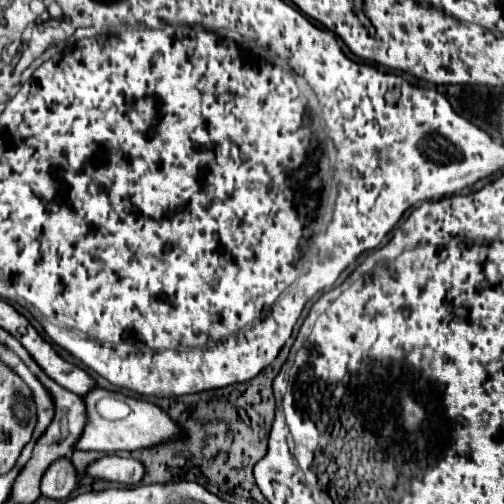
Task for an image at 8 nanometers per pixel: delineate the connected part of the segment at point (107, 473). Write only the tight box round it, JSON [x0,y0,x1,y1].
[85,454,143,484]

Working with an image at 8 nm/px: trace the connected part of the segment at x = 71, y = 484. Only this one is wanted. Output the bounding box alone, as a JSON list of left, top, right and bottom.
[41,458,77,500]

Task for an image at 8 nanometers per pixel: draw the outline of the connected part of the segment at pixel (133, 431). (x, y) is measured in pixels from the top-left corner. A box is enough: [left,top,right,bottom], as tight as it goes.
[77,388,181,452]

